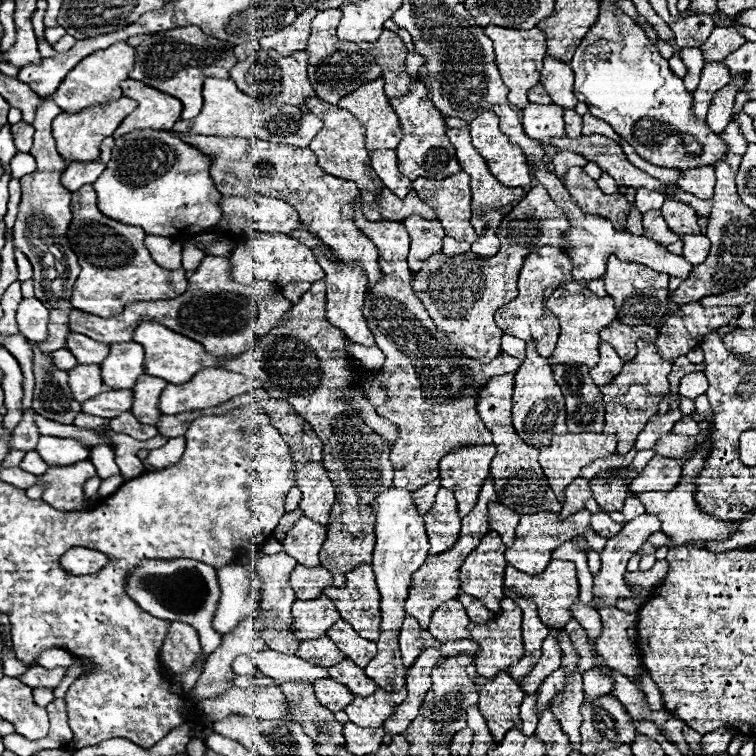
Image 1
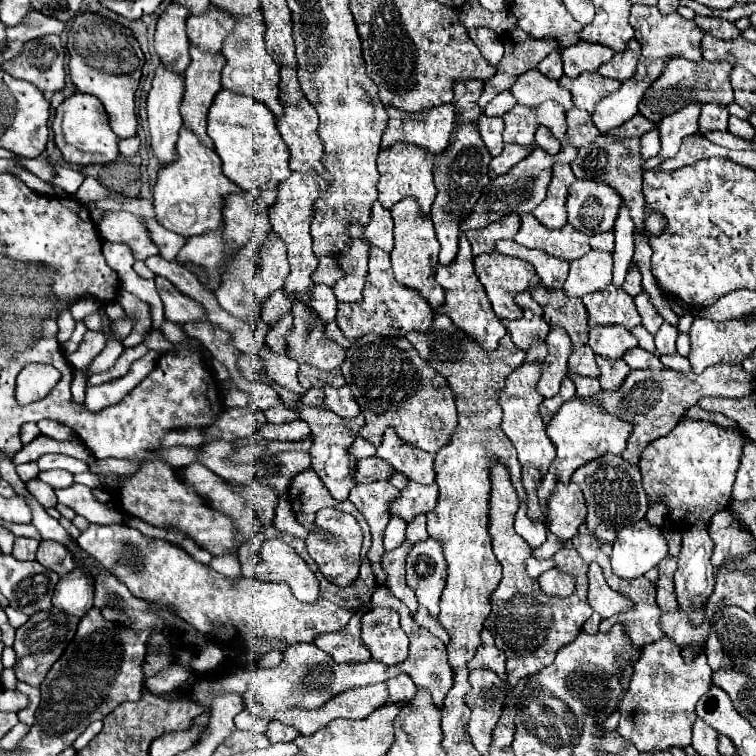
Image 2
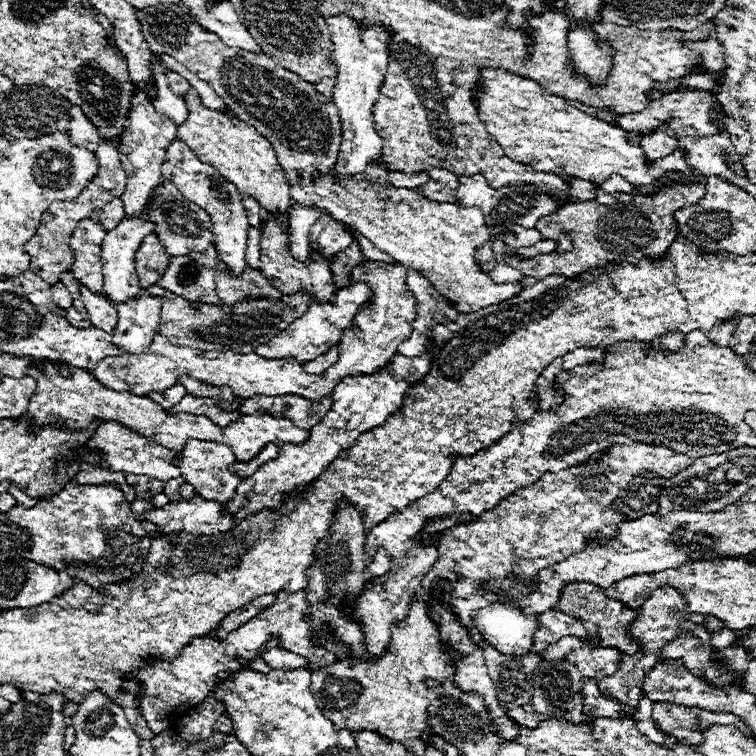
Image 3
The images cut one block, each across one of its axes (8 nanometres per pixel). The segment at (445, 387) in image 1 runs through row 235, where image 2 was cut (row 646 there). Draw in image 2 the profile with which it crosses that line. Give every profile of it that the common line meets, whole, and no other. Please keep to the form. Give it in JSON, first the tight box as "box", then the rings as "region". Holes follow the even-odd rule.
{"box":[362,608,408,666],"region":[[[376,608],[362,618],[362,642],[376,662],[386,666],[400,664],[408,656],[408,636],[400,628],[398,612]]]}

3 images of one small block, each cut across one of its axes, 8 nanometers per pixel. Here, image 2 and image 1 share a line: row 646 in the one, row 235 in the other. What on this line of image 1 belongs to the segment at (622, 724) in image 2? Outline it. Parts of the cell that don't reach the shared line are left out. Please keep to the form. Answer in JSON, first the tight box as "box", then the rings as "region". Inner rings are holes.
{"box":[642,210,678,246],"region":[[[660,210],[646,212],[644,218],[642,218],[642,226],[644,226],[644,236],[648,236],[650,240],[654,240],[654,242],[658,242],[662,246],[668,246],[670,242],[676,242],[678,240],[678,234],[674,234],[666,226]]]}

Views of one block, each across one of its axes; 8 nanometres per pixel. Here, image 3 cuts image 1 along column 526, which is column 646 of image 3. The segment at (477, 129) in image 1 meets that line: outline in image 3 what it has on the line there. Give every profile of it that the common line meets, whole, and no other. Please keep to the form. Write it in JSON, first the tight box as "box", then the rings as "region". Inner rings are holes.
{"box":[474,68,694,186],"region":[[[482,68],[474,98],[478,102],[478,118],[496,142],[500,142],[506,156],[516,162],[532,164],[538,172],[572,176],[594,184],[602,184],[610,174],[620,174],[634,186],[648,186],[662,180],[666,174],[694,174],[684,160],[684,150],[676,148],[662,160],[648,164],[644,150],[630,144],[620,128],[584,114],[564,98],[546,94],[534,80],[516,76],[508,70]]]}

